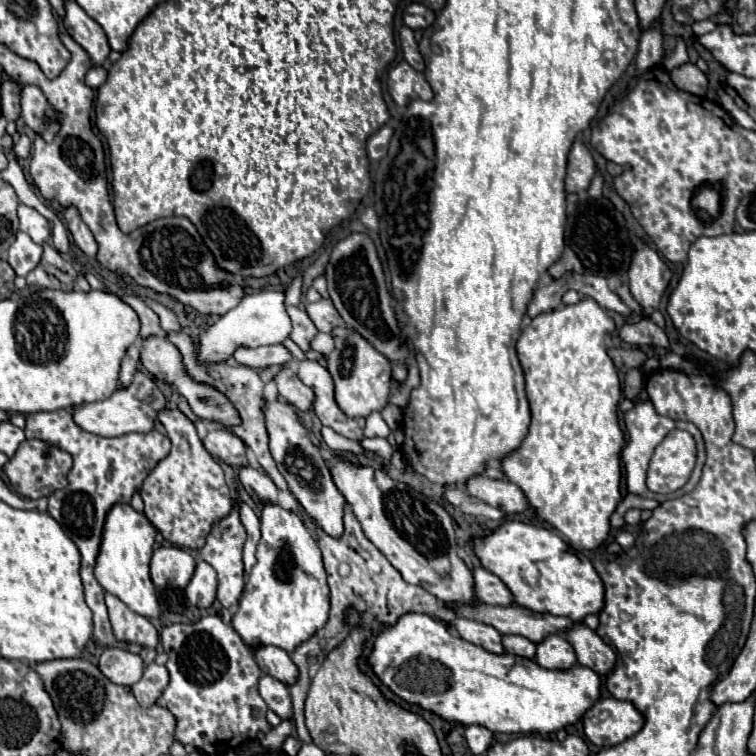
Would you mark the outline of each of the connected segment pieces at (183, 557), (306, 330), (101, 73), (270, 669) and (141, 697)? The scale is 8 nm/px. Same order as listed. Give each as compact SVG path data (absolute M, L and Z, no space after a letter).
M160 547L152 555L150 575L158 587L184 589L196 569L196 559L180 547Z
M294 305L288 307L288 315L290 315L290 319L292 319L290 339L292 339L294 343L298 343L300 349L310 351L310 343L312 343L314 335L318 333L318 329L314 327L312 319L308 317L306 311L302 311L300 307L294 307Z
M100 65L100 67L90 67L90 71L88 71L88 75L86 75L86 85L88 87L92 87L92 89L96 89L96 87L100 87L102 83L106 81L106 69Z
M262 647L254 653L254 659L262 673L282 681L284 685L294 685L298 679L298 667L290 659L290 655L278 647Z
M150 663L144 669L142 679L136 685L132 685L132 693L136 695L138 703L146 709L146 707L152 707L158 701L158 697L166 689L166 685L168 685L168 671L166 671L166 667Z

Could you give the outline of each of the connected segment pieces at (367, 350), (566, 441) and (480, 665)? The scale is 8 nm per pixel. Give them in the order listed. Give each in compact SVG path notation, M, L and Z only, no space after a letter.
M352 327L334 329L332 337L336 349L328 355L326 367L336 385L338 407L352 419L368 417L372 411L382 411L384 405L388 403L390 393L390 377L392 377L390 361L382 353L378 353L370 343L366 343L366 339Z
M582 297L576 305L566 305L558 311L548 311L548 313L540 313L534 319L530 319L528 327L524 327L522 335L516 341L516 351L518 351L518 359L524 367L524 375L526 375L526 395L530 401L530 411L532 411L532 425L530 431L524 439L524 443L520 445L520 449L516 449L512 455L508 455L506 459L502 459L502 469L504 475L516 483L528 497L530 505L536 509L536 515L544 521L548 521L556 531L560 531L562 535L566 535L572 543L574 549L596 549L598 545L602 545L610 533L610 515L614 513L618 501L620 501L620 480L621 480L621 451L624 447L624 433L618 425L618 401L620 401L620 379L618 373L614 369L612 359L606 353L606 335L610 335L614 331L614 321L612 317L590 297Z
M406 613L396 625L386 627L374 641L374 651L368 657L374 673L380 681L390 687L398 697L408 703L420 705L446 721L460 725L482 725L490 731L500 733L556 733L564 725L576 723L598 699L602 689L602 679L588 667L574 665L568 671L550 671L536 665L530 659L518 659L516 655L494 655L478 645L464 641L454 635L444 623L432 619L424 613Z

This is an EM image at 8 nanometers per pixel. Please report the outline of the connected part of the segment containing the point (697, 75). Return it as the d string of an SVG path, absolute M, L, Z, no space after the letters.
M684 63L680 67L674 67L670 71L670 79L678 89L682 89L686 93L692 93L692 95L698 95L698 97L706 95L708 79L694 63Z

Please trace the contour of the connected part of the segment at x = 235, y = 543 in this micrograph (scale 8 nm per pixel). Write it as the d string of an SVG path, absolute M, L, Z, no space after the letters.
M234 507L226 519L222 519L220 523L214 525L214 529L208 535L206 545L200 549L202 559L208 561L208 565L212 565L218 575L218 595L216 597L224 607L236 605L242 595L242 589L244 589L244 563L242 563L244 541L246 541L246 531L244 531L244 525L240 523L238 509Z

